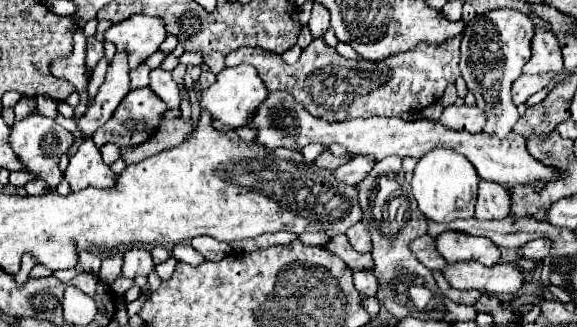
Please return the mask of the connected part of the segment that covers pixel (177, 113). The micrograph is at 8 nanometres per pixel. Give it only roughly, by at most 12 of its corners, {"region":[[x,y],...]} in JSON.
{"region":[[181,107],[167,111],[163,129],[139,145],[121,149],[127,163],[143,161],[179,145],[197,123],[181,117]]}

